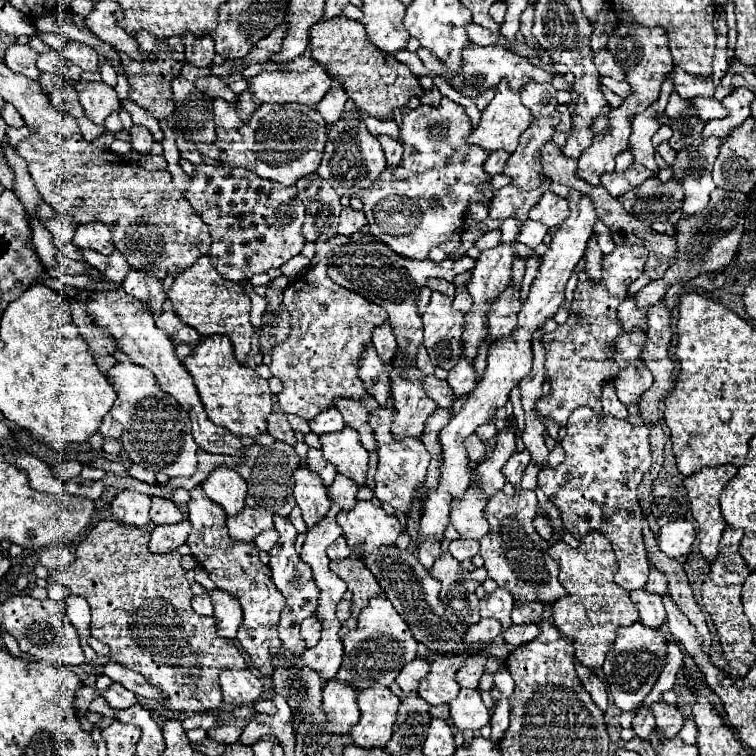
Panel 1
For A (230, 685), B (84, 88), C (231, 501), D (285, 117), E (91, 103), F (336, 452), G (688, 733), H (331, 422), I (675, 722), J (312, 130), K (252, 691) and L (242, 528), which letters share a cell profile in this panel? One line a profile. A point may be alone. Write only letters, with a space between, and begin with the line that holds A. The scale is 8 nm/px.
A K
B E
C
D J
F
G
H
I
L

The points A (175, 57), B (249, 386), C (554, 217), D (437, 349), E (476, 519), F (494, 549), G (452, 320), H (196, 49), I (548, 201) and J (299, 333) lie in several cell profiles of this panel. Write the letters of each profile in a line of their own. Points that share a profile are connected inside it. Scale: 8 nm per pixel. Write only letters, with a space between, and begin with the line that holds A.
A
B
C I
D G
E
F
H
J

